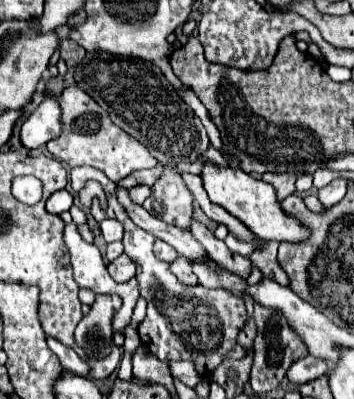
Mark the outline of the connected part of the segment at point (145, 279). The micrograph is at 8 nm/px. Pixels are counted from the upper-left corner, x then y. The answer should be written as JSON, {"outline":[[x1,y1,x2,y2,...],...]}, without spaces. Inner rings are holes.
{"outline":[[78,166,70,170,70,184,78,186,86,180,98,180,108,196,108,208,104,210,104,218,116,218,124,224,124,252,136,262,136,278,140,282,140,296,148,302,148,314,140,322,138,332,142,344,156,354,160,360,192,360,198,374,210,374,220,366,222,360,234,358,240,360,246,356,246,350,238,344,238,334,246,324,246,308,240,296,234,296,222,288,204,288,200,284,188,286,182,284,172,272,170,264,162,262,154,256,152,244,154,236,142,228,138,228,122,208,116,198,116,184,100,170,90,166]]}

